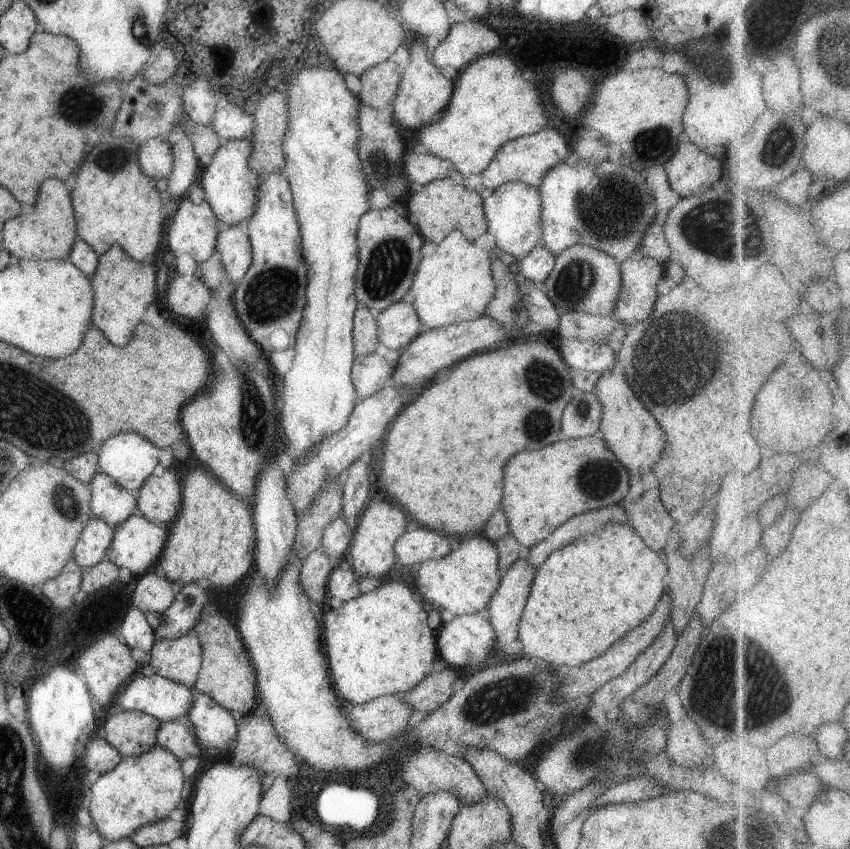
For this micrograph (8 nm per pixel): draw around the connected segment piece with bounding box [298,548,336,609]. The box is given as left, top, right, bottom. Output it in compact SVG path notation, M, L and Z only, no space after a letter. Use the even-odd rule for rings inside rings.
M324 549L314 550L302 560L300 570L300 586L304 588L306 596L313 602L315 608L323 603L327 593L327 584L330 574L335 569L336 562L328 554L324 554Z

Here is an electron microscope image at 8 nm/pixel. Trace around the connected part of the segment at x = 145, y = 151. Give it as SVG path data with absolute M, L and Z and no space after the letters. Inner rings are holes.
M154 138L142 142L137 148L137 164L145 176L166 179L173 166L171 146L166 138Z

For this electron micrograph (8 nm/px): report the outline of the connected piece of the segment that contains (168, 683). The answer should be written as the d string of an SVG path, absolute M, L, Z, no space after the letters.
M139 671L116 694L116 700L114 700L112 708L108 710L108 714L113 715L124 710L140 711L161 722L172 722L172 720L188 714L188 710L192 708L194 691L192 687L186 686L186 684L180 684L156 674L143 675Z

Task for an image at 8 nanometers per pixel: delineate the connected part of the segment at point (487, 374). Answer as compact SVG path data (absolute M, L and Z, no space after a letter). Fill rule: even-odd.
M515 338L494 349L488 349L480 353L476 353L462 359L450 368L450 376L444 382L434 380L424 387L418 394L418 398L414 398L414 402L407 404L399 412L398 418L394 418L394 424L390 425L388 432L388 442L386 442L386 452L384 452L384 470L390 474L392 478L392 488L390 488L390 496L404 508L410 519L417 520L430 530L444 533L451 537L463 538L464 536L482 535L486 522L490 520L490 516L500 508L500 490L502 490L502 468L506 464L506 460L522 450L538 450L542 446L554 444L559 440L561 435L561 416L564 408L575 393L573 386L574 372L564 362L560 352L556 352L554 348L534 342L534 340L525 340L523 338Z

